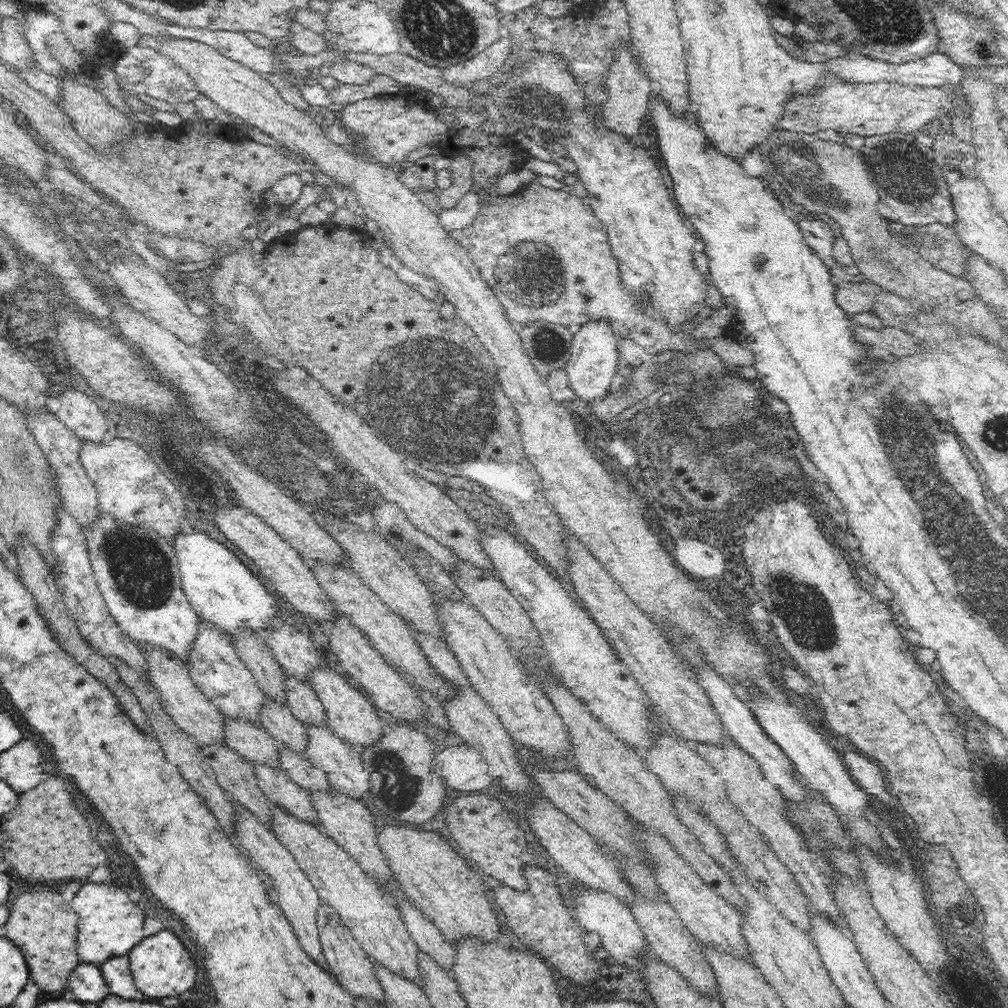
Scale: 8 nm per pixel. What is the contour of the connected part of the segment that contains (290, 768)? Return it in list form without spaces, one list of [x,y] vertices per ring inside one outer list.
[[[280,748],[278,759],[280,759],[280,768],[284,769],[298,786],[310,792],[332,792],[333,787],[326,773],[322,771],[322,768],[315,767],[304,752],[292,752],[287,748]]]

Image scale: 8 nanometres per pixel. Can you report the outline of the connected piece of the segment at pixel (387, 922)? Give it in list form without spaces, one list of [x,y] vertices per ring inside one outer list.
[[[270,803],[270,807],[272,807],[272,831],[282,846],[293,854],[302,872],[312,881],[321,902],[340,915],[342,922],[361,949],[388,971],[424,987],[424,978],[418,961],[421,950],[408,934],[398,906],[389,896],[381,893],[379,886],[366,876],[352,855],[322,833],[318,826],[298,820],[278,808],[276,804]]]

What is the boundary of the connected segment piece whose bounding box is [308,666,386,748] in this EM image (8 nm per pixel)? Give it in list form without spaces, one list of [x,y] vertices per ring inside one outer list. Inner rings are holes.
[[[326,666],[314,668],[308,676],[308,682],[318,694],[324,711],[326,711],[327,725],[344,743],[361,744],[366,748],[366,746],[380,742],[386,725],[378,716],[377,710],[368,696],[351,687],[344,677]]]

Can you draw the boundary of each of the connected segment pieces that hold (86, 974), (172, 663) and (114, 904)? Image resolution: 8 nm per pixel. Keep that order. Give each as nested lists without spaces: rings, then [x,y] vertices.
[[[80,962],[66,982],[66,990],[72,990],[82,1002],[100,1002],[108,996],[108,986],[102,980],[100,968]]]
[[[146,646],[140,650],[149,665],[146,680],[159,696],[162,705],[165,706],[164,709],[172,717],[176,726],[188,734],[198,748],[222,744],[224,742],[224,715],[193,683],[186,663],[159,646]]]
[[[88,882],[72,900],[72,908],[78,912],[78,956],[84,962],[104,962],[112,956],[124,956],[134,944],[138,944],[144,924],[144,912],[128,898],[128,892],[114,884]]]

